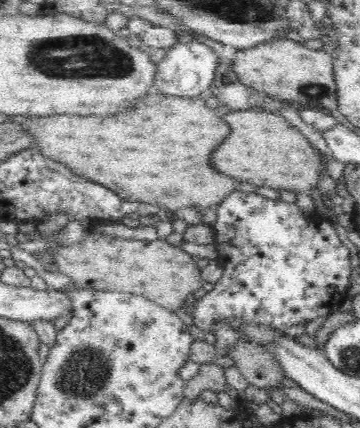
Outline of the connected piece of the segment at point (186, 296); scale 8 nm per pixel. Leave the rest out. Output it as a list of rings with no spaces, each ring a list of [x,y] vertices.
[[[89,230],[83,241],[75,244],[59,243],[56,248],[47,250],[51,251],[54,252],[60,271],[75,284],[95,291],[141,295],[172,312],[183,308],[188,310],[194,300],[193,293],[203,289],[201,269],[191,258],[192,255],[164,239],[113,239]]]

